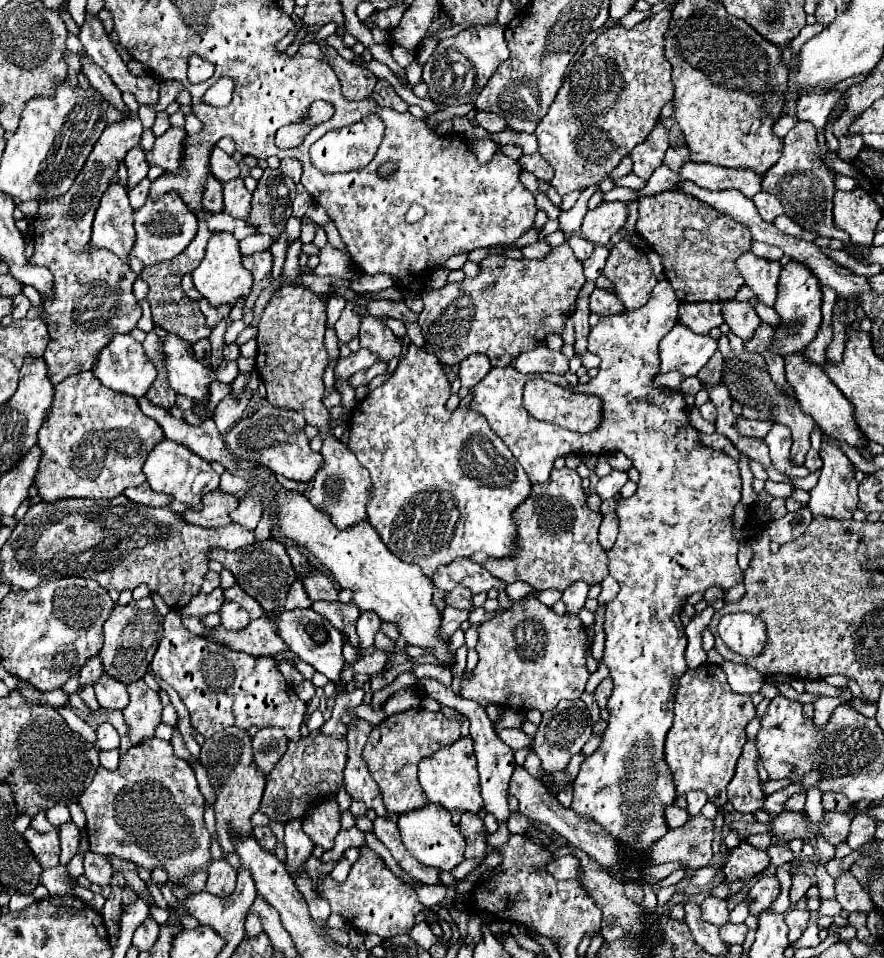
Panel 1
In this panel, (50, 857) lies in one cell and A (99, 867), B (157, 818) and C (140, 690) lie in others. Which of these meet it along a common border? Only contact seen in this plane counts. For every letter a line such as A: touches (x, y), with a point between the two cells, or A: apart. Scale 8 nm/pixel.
A: apart
B: apart
C: apart

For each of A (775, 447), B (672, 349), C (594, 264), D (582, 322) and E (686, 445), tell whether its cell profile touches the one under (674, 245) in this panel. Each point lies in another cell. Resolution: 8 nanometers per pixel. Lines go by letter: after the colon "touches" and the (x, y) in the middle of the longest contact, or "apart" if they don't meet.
A: apart
B: apart
C: apart
D: apart
E: touches (673, 289)

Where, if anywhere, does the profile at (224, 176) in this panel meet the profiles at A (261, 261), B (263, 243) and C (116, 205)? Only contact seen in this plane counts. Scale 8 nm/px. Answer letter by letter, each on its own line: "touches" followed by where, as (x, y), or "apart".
A: apart
B: apart
C: apart

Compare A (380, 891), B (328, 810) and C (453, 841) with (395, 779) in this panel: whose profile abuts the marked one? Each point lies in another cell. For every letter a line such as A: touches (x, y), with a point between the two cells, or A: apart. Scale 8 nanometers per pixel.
A: apart
B: apart
C: touches (414, 809)

